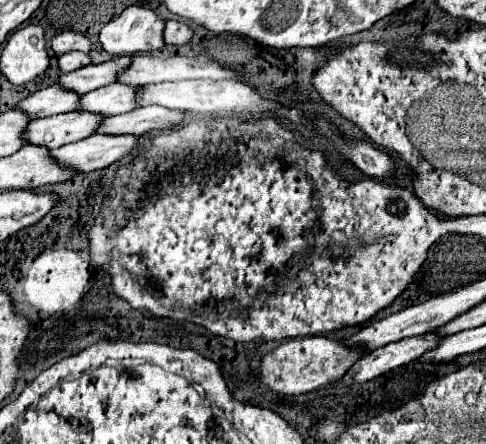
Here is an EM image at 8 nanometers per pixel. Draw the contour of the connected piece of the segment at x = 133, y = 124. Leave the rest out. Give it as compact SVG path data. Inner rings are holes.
M159 105L143 107L143 109L133 109L123 115L107 117L103 119L95 133L101 135L143 135L149 131L159 131L159 129L171 129L175 125L183 123L183 113L175 113L173 109L163 109Z

